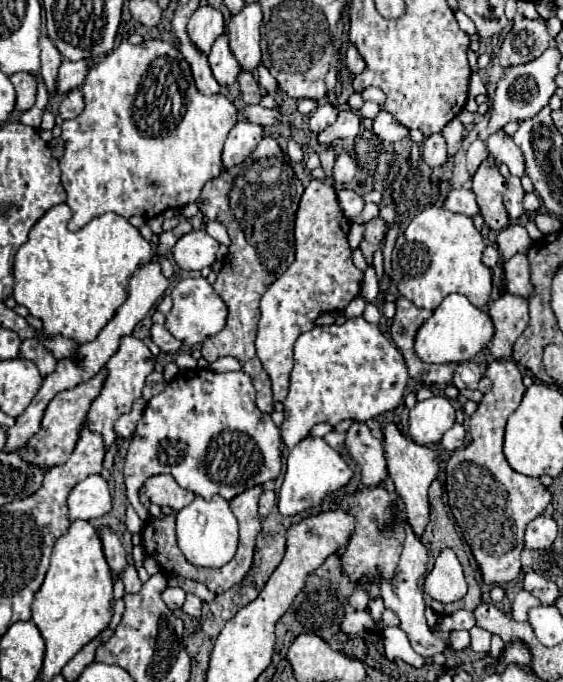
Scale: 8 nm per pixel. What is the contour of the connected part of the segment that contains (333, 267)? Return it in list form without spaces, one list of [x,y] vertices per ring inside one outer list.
[[[312,179],[304,189],[296,211],[296,261],[268,287],[260,303],[262,315],[258,321],[256,351],[270,375],[274,401],[284,401],[288,395],[290,371],[294,365],[292,347],[300,333],[310,331],[318,315],[344,309],[360,293],[364,271],[352,263],[352,251],[346,239],[348,231],[350,221],[340,211],[334,187]]]

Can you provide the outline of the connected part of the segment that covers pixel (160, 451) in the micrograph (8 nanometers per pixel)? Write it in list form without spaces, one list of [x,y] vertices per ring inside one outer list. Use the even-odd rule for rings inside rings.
[[[190,369],[180,371],[166,389],[152,397],[144,409],[144,415],[130,439],[128,455],[124,459],[124,479],[128,489],[128,501],[142,521],[150,518],[148,509],[141,504],[138,491],[144,481],[152,475],[170,473],[180,487],[212,499],[212,495],[222,495],[230,501],[234,495],[246,491],[246,487],[266,485],[276,479],[282,467],[280,461],[280,429],[274,425],[272,417],[256,407],[256,391],[250,377],[244,371],[238,373],[214,373],[212,369]]]

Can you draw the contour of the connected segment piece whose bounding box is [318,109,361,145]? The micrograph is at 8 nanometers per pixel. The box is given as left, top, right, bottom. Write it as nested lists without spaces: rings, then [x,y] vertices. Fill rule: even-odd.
[[[342,109],[338,113],[336,123],[332,123],[326,131],[318,133],[318,141],[322,145],[332,143],[334,139],[354,139],[361,129],[361,117],[352,109]]]

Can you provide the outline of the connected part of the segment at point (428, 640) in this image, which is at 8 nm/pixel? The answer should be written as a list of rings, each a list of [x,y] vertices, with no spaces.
[[[408,525],[404,529],[406,529],[406,543],[404,543],[406,549],[402,551],[402,557],[400,557],[400,563],[396,569],[396,577],[392,581],[380,581],[380,595],[384,599],[384,605],[398,615],[400,629],[408,635],[412,649],[424,657],[434,657],[436,653],[444,653],[448,649],[448,645],[430,631],[430,627],[426,625],[426,619],[424,619],[424,595],[418,585],[418,577],[426,575],[428,551]]]

